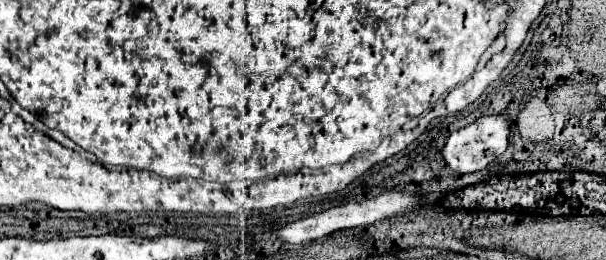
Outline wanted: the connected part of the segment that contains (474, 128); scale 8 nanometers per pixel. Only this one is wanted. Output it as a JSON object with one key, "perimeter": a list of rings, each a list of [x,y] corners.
{"perimeter":[[[502,115],[480,117],[472,125],[450,133],[450,137],[446,139],[446,145],[442,149],[442,157],[450,165],[450,169],[454,169],[456,173],[480,171],[488,163],[492,163],[498,155],[502,155],[506,151],[508,135],[510,135],[510,127],[508,127],[508,119],[506,117],[502,117]]]}

